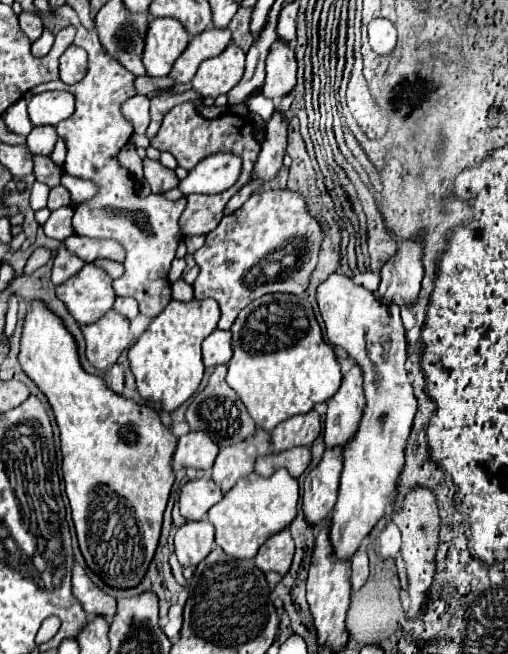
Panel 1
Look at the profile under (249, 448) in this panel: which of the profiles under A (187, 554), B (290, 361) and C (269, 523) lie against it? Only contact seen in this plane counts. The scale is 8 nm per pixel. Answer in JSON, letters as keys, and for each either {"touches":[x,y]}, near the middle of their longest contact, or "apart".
{"A":"apart","B":{"touches":[262,429]},"C":{"touches":[238,480]}}

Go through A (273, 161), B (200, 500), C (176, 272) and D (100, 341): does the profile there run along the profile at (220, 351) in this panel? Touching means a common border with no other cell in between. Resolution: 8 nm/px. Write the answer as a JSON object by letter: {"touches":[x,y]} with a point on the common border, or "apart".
{"A":"apart","B":"apart","C":"apart","D":"apart"}

